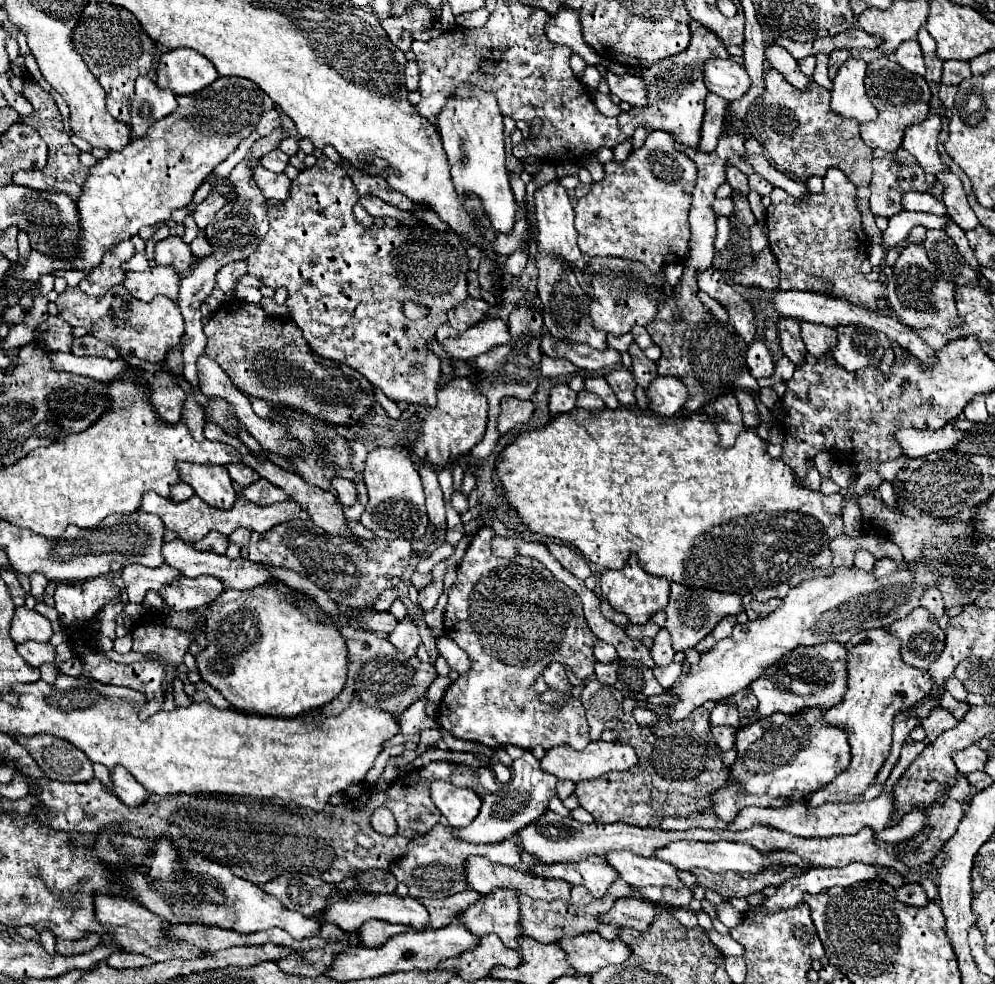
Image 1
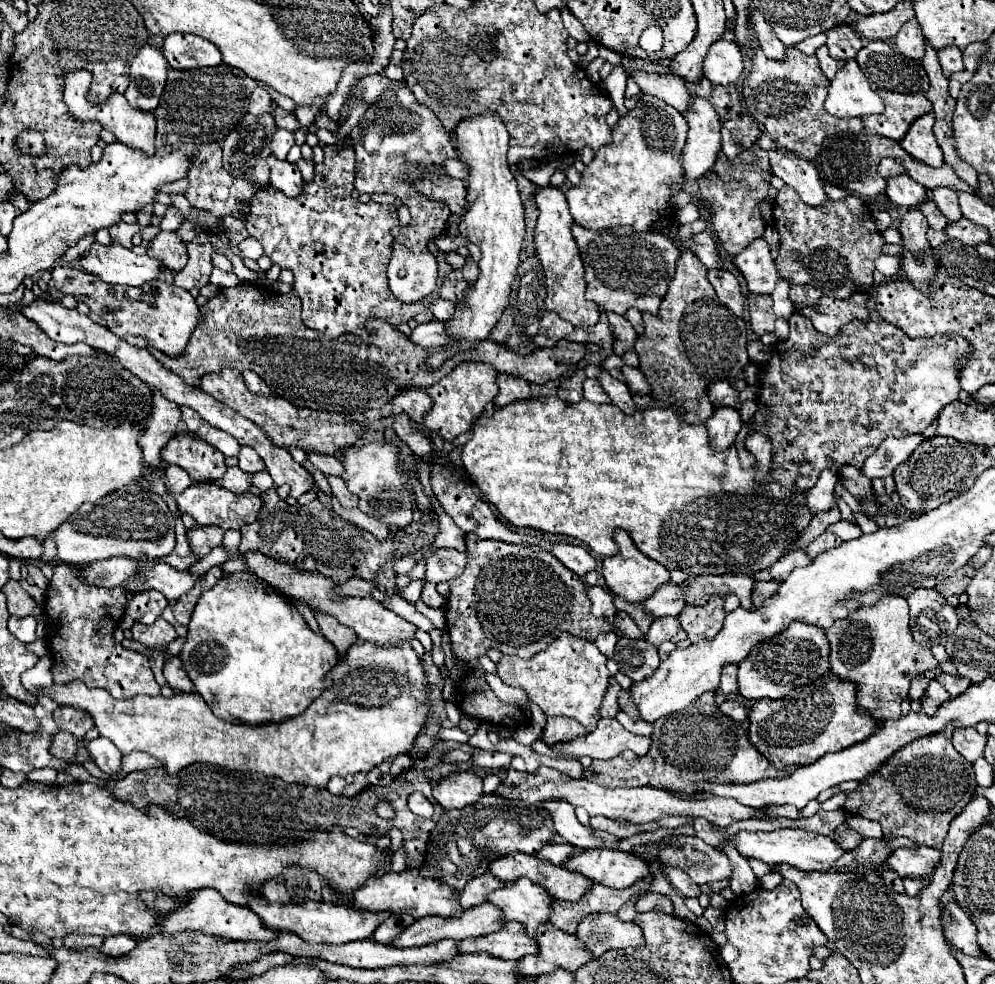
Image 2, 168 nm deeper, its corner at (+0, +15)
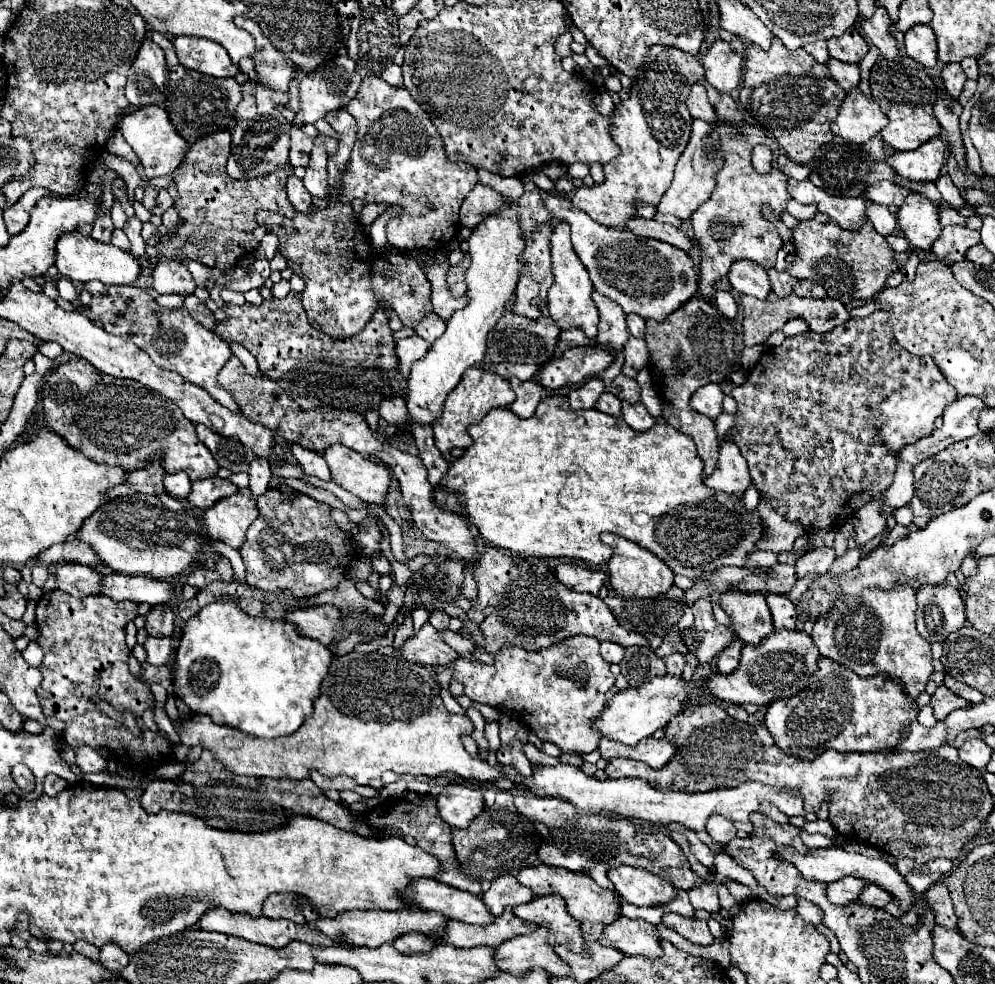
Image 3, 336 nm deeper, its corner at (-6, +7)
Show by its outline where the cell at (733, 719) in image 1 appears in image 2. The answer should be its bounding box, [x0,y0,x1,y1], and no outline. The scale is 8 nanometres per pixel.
[719,664,737,696]

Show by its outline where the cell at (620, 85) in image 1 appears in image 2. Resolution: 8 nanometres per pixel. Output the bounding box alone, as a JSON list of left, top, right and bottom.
[631,70,691,112]

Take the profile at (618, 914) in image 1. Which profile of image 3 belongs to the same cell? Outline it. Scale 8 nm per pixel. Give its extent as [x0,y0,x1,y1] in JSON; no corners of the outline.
[663,912,713,946]

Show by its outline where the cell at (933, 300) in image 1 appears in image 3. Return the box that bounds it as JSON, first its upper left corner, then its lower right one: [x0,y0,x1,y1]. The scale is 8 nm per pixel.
[897,192,943,254]

